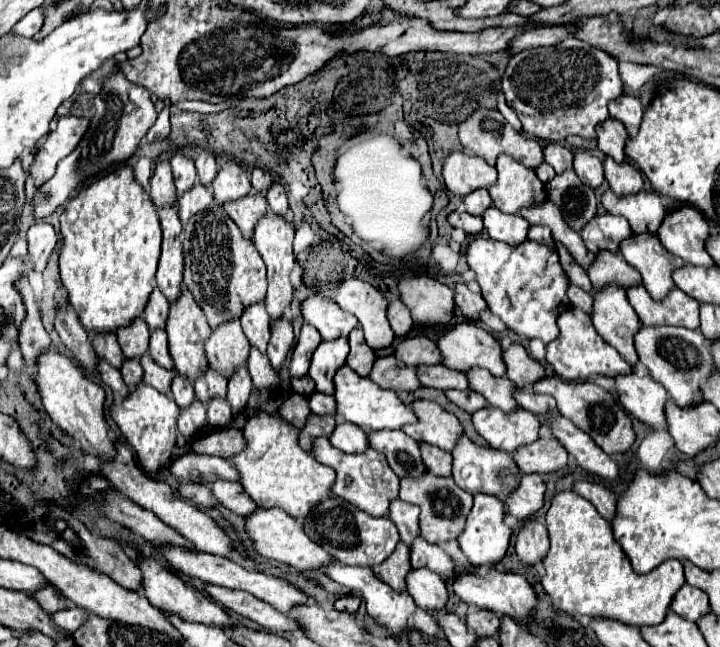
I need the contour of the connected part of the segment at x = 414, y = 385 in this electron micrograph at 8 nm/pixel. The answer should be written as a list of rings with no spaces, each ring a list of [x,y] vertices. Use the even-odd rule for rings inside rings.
[[[394,356],[376,358],[374,368],[370,372],[370,380],[374,380],[382,390],[408,390],[414,392],[422,388],[416,368],[404,366]]]

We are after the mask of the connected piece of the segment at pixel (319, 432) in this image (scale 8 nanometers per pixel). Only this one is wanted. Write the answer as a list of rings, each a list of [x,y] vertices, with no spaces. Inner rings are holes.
[[[312,414],[304,426],[304,430],[300,432],[300,446],[308,452],[312,452],[314,448],[314,440],[316,438],[330,438],[330,432],[334,432],[336,428],[336,420],[334,416],[316,416]]]

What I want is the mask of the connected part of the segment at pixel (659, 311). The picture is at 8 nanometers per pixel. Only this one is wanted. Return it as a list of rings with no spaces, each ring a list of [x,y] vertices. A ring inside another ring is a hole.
[[[644,286],[630,288],[626,290],[626,294],[644,326],[670,324],[670,326],[684,326],[690,330],[698,330],[700,326],[698,320],[700,304],[678,288],[674,288],[664,302],[654,302]]]

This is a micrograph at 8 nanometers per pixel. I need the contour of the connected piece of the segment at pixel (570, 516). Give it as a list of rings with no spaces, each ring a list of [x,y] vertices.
[[[562,492],[556,494],[552,500],[552,506],[546,514],[546,527],[550,536],[550,550],[544,558],[544,568],[546,574],[542,576],[542,586],[550,594],[552,604],[568,614],[568,616],[588,616],[588,618],[610,618],[618,620],[628,626],[656,626],[660,624],[674,600],[674,594],[678,588],[686,584],[684,580],[684,570],[680,560],[666,560],[658,568],[654,568],[650,574],[636,574],[630,566],[628,556],[624,554],[622,546],[614,540],[612,524],[606,522],[598,510],[582,496],[572,494],[572,492]]]

